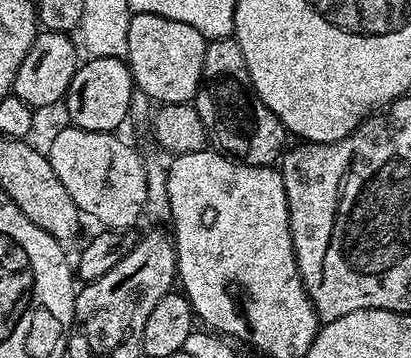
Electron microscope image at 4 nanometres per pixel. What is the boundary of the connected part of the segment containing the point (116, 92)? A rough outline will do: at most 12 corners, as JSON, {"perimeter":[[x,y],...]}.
{"perimeter":[[122,58],[78,67],[63,101],[74,128],[116,133],[135,85]]}

